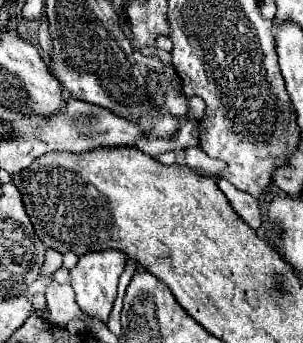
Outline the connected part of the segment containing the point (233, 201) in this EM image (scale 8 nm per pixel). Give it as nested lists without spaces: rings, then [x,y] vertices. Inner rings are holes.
[[[218,179],[218,187],[222,189],[222,193],[228,197],[232,209],[240,215],[242,221],[246,221],[252,229],[258,229],[260,227],[260,207],[258,207],[258,201],[250,195],[250,193],[244,193],[240,189],[236,189],[232,183],[224,181],[224,179]]]

